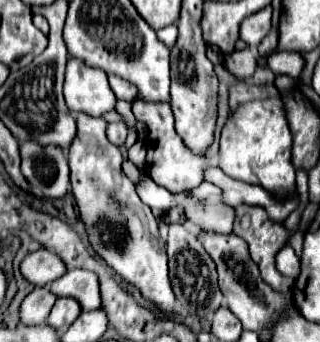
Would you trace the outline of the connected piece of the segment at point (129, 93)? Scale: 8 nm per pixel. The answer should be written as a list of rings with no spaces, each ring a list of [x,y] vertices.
[[[109,75],[109,85],[111,85],[111,91],[117,95],[117,99],[123,99],[123,101],[131,103],[137,97],[137,89],[131,87],[131,83],[121,79],[121,77]]]

